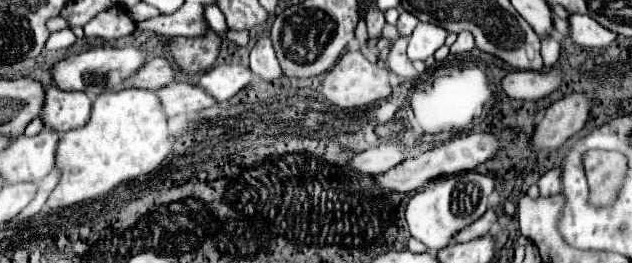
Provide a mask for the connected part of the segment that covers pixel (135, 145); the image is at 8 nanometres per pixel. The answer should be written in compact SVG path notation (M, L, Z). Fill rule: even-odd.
M125 88L119 92L111 92L107 96L99 96L93 100L93 112L89 122L83 128L71 130L61 136L59 140L59 152L57 152L57 168L61 168L61 180L51 192L47 206L49 208L63 208L71 206L89 198L103 196L117 188L121 182L132 182L153 172L171 152L175 142L175 136L169 134L167 128L167 116L163 112L161 100L157 98L155 90L147 88Z

